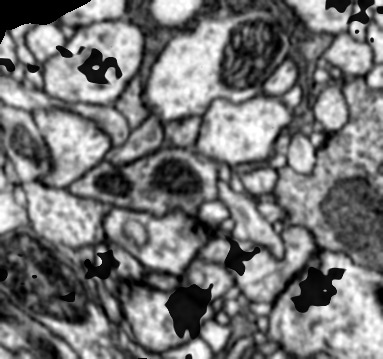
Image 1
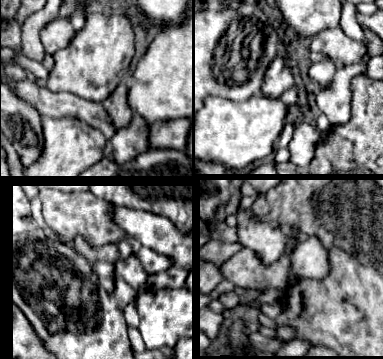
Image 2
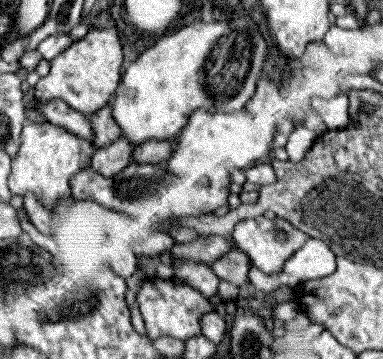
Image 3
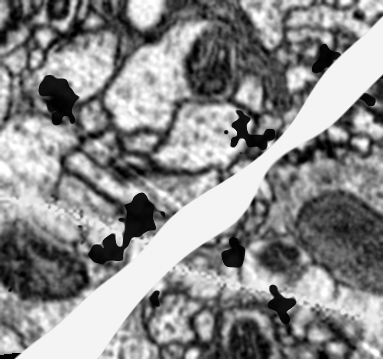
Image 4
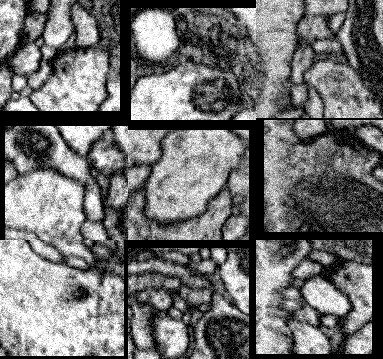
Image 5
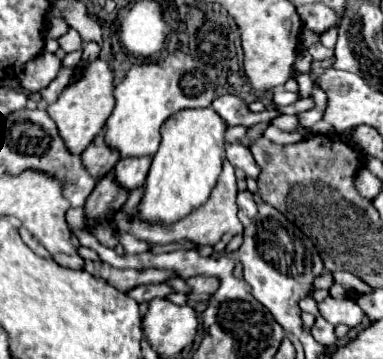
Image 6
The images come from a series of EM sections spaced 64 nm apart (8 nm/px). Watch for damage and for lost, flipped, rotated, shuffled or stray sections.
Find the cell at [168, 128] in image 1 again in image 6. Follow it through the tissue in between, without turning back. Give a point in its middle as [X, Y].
[131, 175]

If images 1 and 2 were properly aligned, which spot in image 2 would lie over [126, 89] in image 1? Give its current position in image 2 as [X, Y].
[118, 81]

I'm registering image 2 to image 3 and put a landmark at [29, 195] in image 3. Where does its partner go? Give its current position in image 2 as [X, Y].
[46, 194]

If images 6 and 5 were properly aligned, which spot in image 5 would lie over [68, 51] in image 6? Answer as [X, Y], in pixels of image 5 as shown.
[56, 46]

